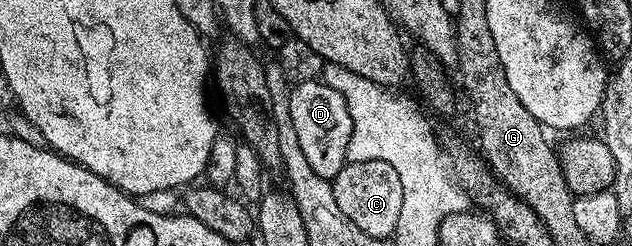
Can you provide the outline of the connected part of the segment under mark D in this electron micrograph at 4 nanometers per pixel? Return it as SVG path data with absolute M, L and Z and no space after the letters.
M321 79L299 81L290 91L290 114L308 164L316 170L316 175L333 179L348 163L346 152L352 139L352 115L348 115L344 95L328 87Z

